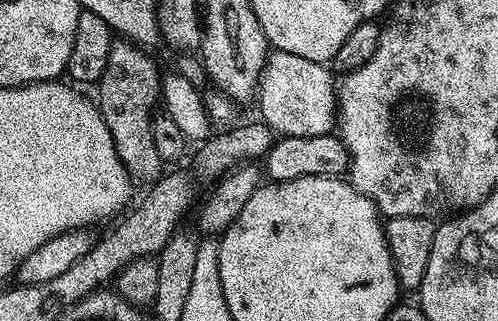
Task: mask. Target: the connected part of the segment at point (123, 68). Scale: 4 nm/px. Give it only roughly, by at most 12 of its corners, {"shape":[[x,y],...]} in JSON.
{"shape":[[117,39],[98,85],[100,116],[128,175],[162,175],[152,117],[162,71]]}

